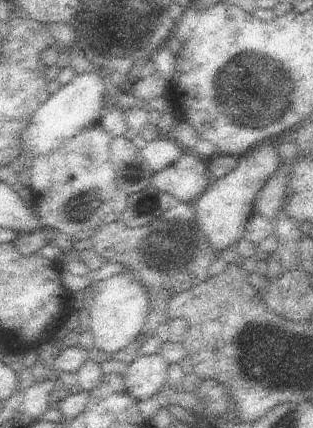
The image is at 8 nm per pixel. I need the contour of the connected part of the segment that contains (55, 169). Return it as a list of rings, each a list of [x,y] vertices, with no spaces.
[[[99,120],[91,127],[77,133],[65,145],[61,145],[57,151],[49,155],[37,155],[37,161],[31,167],[31,187],[28,196],[30,197],[41,223],[56,231],[75,235],[79,231],[87,231],[93,227],[100,228],[113,217],[118,210],[123,196],[117,185],[117,167],[111,161],[111,139],[113,135]]]

